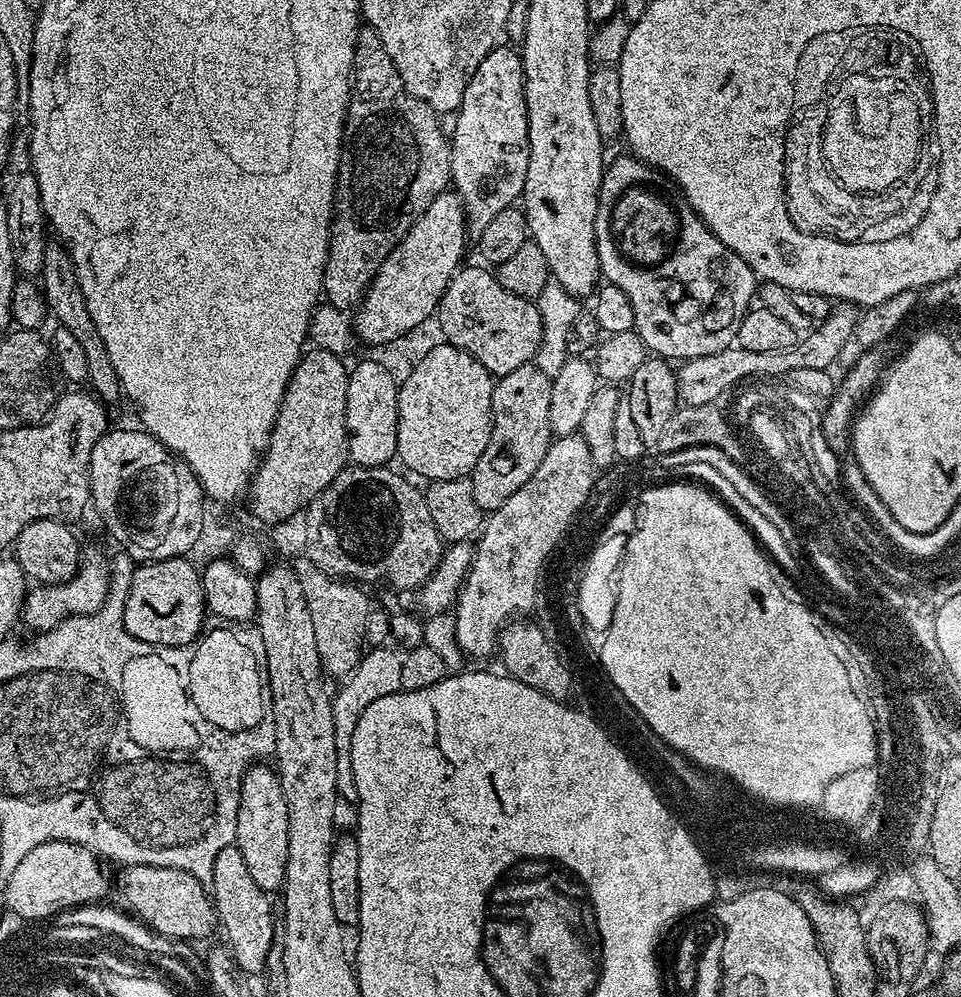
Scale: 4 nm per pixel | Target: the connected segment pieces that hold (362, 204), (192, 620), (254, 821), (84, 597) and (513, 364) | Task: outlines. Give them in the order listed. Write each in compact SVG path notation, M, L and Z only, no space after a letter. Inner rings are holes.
M367 26L361 27L360 41L356 44L354 91L351 100L348 101L348 117L344 119L344 151L340 153L340 173L336 179L336 206L332 210L332 225L328 227L330 238L328 239L328 257L324 267L322 289L323 299L327 303L345 310L355 309L363 300L364 293L372 287L372 279L376 277L376 271L394 250L394 246L398 246L398 242L402 242L402 238L406 238L410 226L414 226L414 222L418 222L418 218L422 218L426 206L430 206L430 202L434 202L434 198L438 198L438 194L442 194L449 187L452 178L452 146L450 140L444 137L442 130L439 129L439 120L439 115L429 104L422 102L422 98L414 98L414 94L410 94L406 90L390 54L386 54L376 31Z
M178 555L165 560L150 560L141 563L133 571L132 585L124 603L124 625L134 638L158 647L182 648L191 645L201 635L200 627L204 624L204 616L206 617L206 605L202 572L199 567L195 568L188 558Z
M253 766L244 773L244 780L240 783L240 805L238 806L238 826L236 827L235 847L239 848L242 858L246 858L246 870L250 870L250 878L254 878L254 882L258 882L258 886L266 893L279 893L284 886L286 878L286 858L290 850L290 818L288 817L288 807L286 806L286 794L280 785L279 775L275 771L272 772L266 766Z
M85 555L74 578L61 584L42 584L27 589L22 624L29 628L30 633L39 634L54 630L63 620L68 620L71 616L92 616L106 602L109 583L109 557Z
M461 267L450 278L446 294L442 294L438 309L440 332L445 341L466 350L494 378L518 370L518 366L533 363L542 342L542 318L535 303L526 297L504 290L487 267ZM488 271L488 272L487 272Z

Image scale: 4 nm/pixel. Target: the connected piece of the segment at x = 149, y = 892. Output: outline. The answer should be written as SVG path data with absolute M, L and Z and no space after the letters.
M129 864L121 867L114 876L114 884L120 887L120 896L128 903L127 911L133 917L151 929L158 937L167 937L173 941L207 941L212 931L217 931L218 921L216 909L212 902L209 889L194 874L186 870L178 870L170 866L150 866L149 864Z

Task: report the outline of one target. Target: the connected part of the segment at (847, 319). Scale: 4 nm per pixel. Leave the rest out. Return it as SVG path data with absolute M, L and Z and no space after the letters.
M851 302L835 305L827 319L821 321L795 349L786 351L752 351L739 346L727 348L714 355L685 361L676 374L676 390L681 401L690 405L706 405L719 401L720 396L745 376L780 378L798 368L812 368L822 372L832 365L847 346L858 322L859 307Z

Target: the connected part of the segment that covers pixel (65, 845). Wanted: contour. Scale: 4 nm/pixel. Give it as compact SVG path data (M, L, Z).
M69 840L42 842L42 846L34 846L30 854L7 873L8 885L4 888L7 911L22 914L24 922L44 922L50 918L47 916L63 908L75 910L103 901L110 880L104 877L99 863L96 853L80 844L71 844Z

